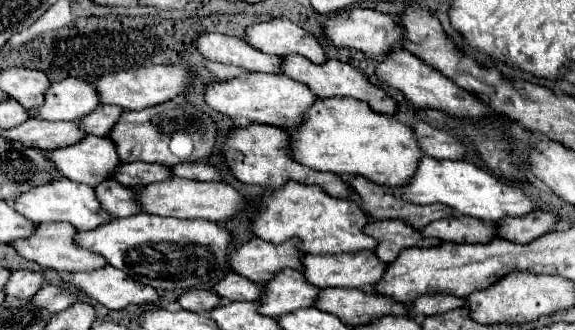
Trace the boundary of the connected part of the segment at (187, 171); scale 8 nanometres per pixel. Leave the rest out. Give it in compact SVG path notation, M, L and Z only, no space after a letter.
M185 162L185 164L175 164L171 166L173 176L177 178L185 178L185 180L199 180L199 182L217 182L221 180L219 172L203 162Z

